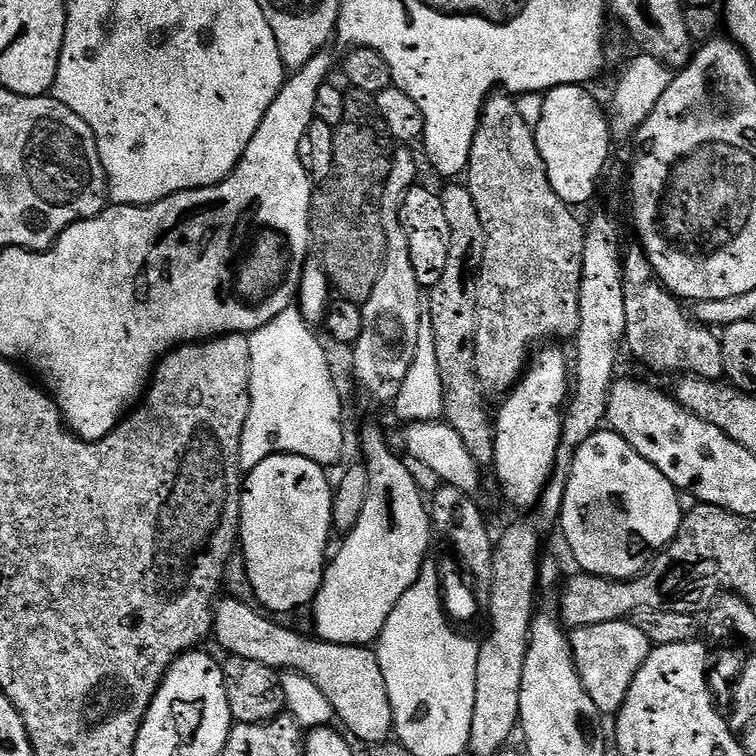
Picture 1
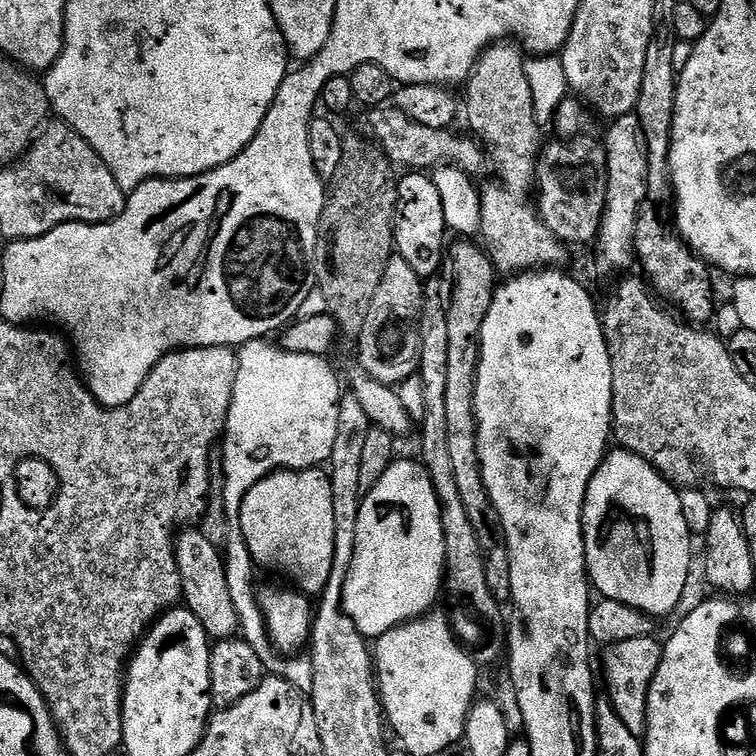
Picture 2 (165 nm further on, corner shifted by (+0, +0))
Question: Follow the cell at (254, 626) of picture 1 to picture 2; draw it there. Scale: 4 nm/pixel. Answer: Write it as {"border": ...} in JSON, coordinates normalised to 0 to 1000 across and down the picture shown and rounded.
{"border":[[[243,701],[231,710],[235,759],[241,765],[242,798],[267,823],[282,848],[304,847],[316,837],[315,812],[299,775],[296,737],[292,726],[280,720],[263,701]]]}

